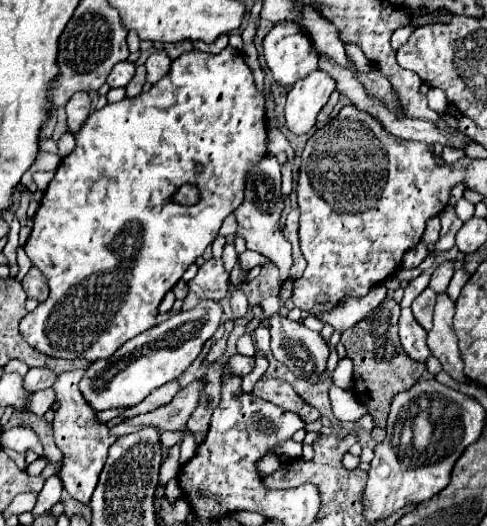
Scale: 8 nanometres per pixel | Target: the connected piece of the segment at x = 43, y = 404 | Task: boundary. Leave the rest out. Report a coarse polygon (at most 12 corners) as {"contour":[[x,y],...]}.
{"contour":[[52,388],[33,392],[26,408],[42,417],[55,402]]}

